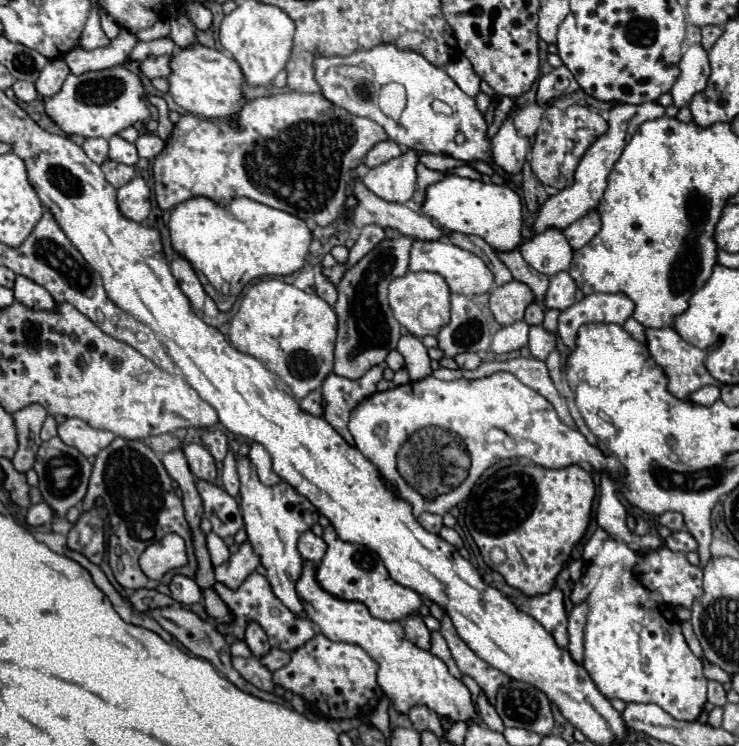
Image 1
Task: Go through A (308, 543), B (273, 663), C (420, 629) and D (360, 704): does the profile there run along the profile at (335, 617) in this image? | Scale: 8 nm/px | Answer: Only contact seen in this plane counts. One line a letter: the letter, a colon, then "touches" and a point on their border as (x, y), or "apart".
A: touches (310, 561)
B: apart
C: touches (410, 640)
D: touches (364, 651)

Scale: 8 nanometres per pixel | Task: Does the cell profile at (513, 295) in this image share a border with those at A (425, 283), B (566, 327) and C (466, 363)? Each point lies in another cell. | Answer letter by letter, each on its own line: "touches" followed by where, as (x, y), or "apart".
A: apart
B: apart
C: apart

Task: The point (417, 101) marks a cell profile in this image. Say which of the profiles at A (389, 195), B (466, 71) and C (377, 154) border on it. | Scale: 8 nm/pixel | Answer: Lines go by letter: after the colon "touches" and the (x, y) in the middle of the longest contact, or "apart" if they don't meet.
A: touches (412, 149)
B: touches (458, 85)
C: touches (396, 143)

